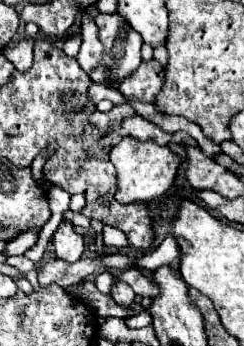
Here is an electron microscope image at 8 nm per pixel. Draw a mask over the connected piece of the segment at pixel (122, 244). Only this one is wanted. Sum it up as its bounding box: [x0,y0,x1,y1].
[102,225,128,251]

